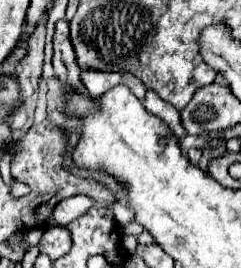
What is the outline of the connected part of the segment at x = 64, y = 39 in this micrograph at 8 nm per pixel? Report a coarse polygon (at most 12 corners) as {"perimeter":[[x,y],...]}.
{"perimeter":[[66,20],[56,22],[52,62],[60,82],[86,90]]}

